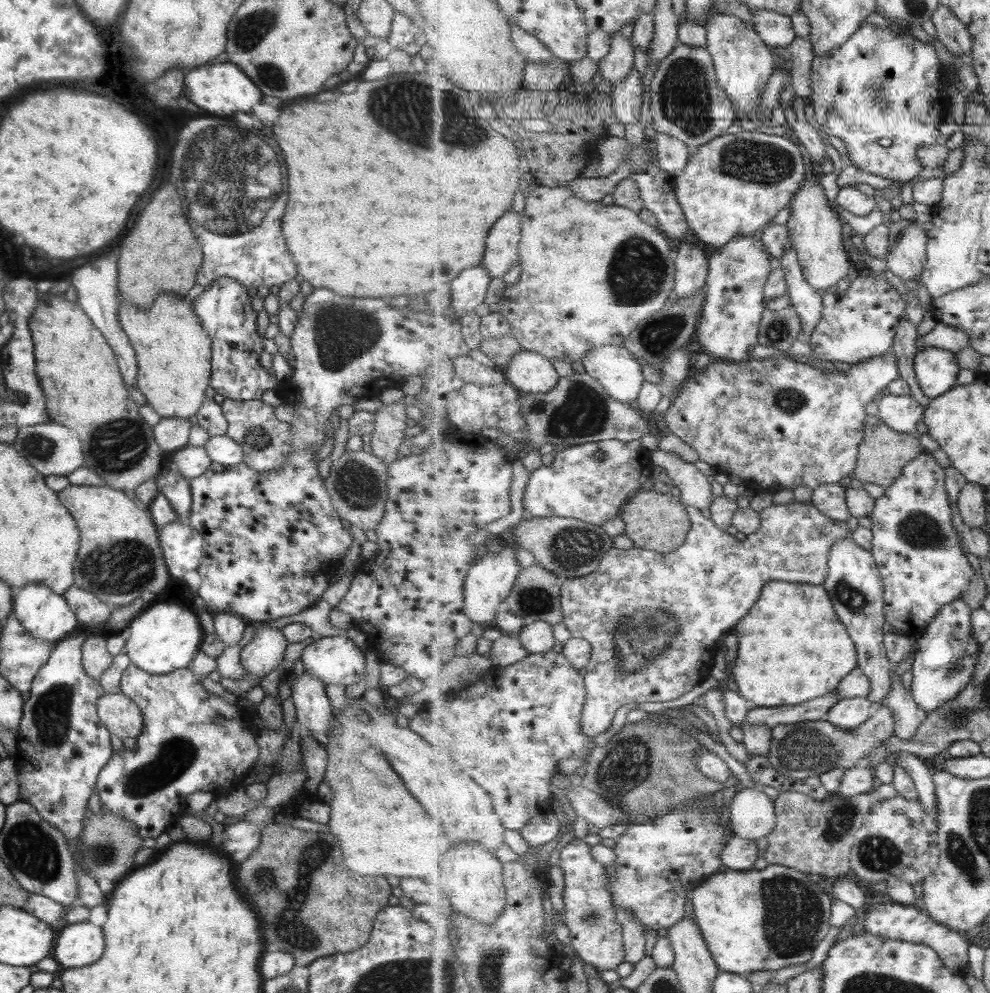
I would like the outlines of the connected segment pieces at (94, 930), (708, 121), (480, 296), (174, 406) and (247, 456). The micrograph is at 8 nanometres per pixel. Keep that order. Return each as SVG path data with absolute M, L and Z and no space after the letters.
M89 921L58 925L52 949L59 970L91 965L104 949L102 927Z
M680 44L659 65L649 85L652 125L658 133L668 134L698 149L714 138L728 134L735 124L735 110L729 95L721 89L714 59L708 49Z
M479 264L469 270L463 270L454 281L452 281L452 306L450 314L460 322L462 316L471 314L481 306L487 298L489 284L492 276L490 272Z
M159 294L159 296L153 299L152 305L149 306L149 308L145 308L145 310L137 310L137 308L133 308L133 306L129 306L129 304L125 304L125 302L121 302L121 300L119 300L116 312L119 326L121 326L121 330L123 330L123 332L125 332L125 334L128 336L130 345L136 354L135 360L138 368L136 387L146 398L147 408L152 408L152 410L154 410L160 417L163 418L177 417L192 421L194 414L197 412L197 409L201 406L204 400L206 400L206 397L203 394L205 394L205 388L207 388L210 383L211 339L207 336L206 330L203 328L203 326L199 326L200 320L197 320L197 318L195 318L195 314L193 314L194 308L191 306L191 301L187 300L187 298L169 296L169 294Z
M223 399L220 409L226 420L226 432L233 442L242 448L242 461L257 472L277 470L286 463L290 453L290 426L274 415L275 406L265 404L261 399L236 401Z

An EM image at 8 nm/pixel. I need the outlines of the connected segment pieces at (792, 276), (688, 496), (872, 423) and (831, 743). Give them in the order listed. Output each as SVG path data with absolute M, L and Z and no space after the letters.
M791 241L790 247L776 264L781 264L786 272L787 296L802 318L803 340L810 344L813 331L823 316L823 297L806 281L798 254Z
M660 449L652 453L652 459L655 465L666 470L669 478L680 490L682 502L688 508L710 509L715 496L711 492L709 478L694 463L686 462L674 453Z
M868 415L864 439L860 445L858 465L855 467L852 477L865 484L878 485L887 489L902 476L906 465L915 460L923 451L925 449L919 444L917 435L893 430L878 416Z
M885 704L877 706L872 717L857 730L843 730L825 718L779 725L772 730L773 739L768 757L773 769L785 776L797 780L820 777L835 768L851 769L862 766L876 748L881 748L883 742L894 735L895 730L896 722L892 710Z

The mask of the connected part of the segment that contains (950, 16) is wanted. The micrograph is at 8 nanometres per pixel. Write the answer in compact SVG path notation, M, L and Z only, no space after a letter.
M940 4L933 14L932 22L939 41L953 56L971 55L973 38L970 37L967 26L955 16L951 9Z

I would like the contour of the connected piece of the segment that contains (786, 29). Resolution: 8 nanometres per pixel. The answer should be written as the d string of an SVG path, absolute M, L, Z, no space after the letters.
M766 9L754 13L754 26L771 48L790 47L798 38L792 18Z

